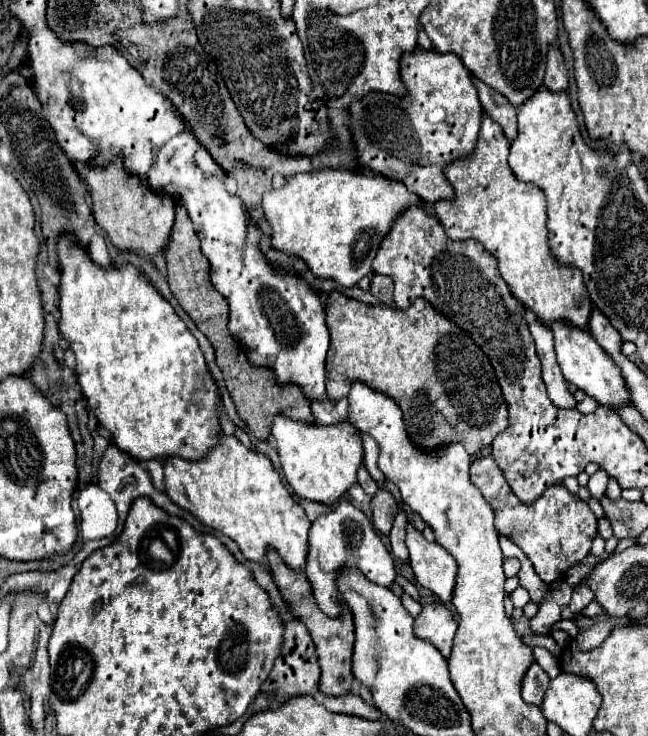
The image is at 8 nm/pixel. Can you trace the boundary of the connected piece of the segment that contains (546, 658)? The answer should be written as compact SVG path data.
M533 645L531 647L533 649L533 657L535 657L535 661L547 671L547 675L551 677L551 679L555 679L559 673L561 673L561 669L559 669L559 661L557 659L553 659L543 647L537 647L537 645Z

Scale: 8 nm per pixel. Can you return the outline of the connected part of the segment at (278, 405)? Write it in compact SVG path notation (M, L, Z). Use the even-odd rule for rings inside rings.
M181 203L175 205L175 225L173 233L169 237L169 245L165 247L165 263L167 263L167 281L171 287L171 293L179 301L179 305L189 313L193 323L209 337L209 341L215 347L217 365L223 371L227 389L233 397L233 403L237 407L239 417L245 421L245 425L251 429L251 433L257 439L267 439L269 435L269 423L277 413L285 413L291 419L313 423L311 407L307 397L303 395L303 389L293 383L277 383L275 373L269 367L257 367L247 361L247 355L243 353L237 339L229 333L229 303L217 293L217 289L211 283L209 277L209 261L201 253L199 237L193 231L193 223L189 221L189 215Z

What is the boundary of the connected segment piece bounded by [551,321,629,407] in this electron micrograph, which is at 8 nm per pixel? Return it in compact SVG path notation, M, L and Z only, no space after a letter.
M553 321L551 323L553 339L555 339L555 353L557 353L557 363L563 371L563 377L583 389L587 395L599 401L599 405L607 407L617 407L623 403L629 403L629 391L625 389L625 381L613 363L613 359L603 353L603 349L597 345L593 335L585 329L577 329L575 325L569 325L567 321Z

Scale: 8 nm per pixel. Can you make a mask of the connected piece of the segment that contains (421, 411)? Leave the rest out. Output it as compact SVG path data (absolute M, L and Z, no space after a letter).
M331 293L327 299L327 329L331 337L327 353L327 397L337 401L347 397L353 381L365 381L369 387L387 393L403 411L405 427L413 443L421 449L435 449L443 443L459 441L471 455L477 455L491 445L493 437L507 427L507 405L501 397L497 375L491 361L481 347L453 325L447 317L439 315L425 299L417 299L409 309L397 309L387 305L367 305L357 299L349 299L341 293Z

